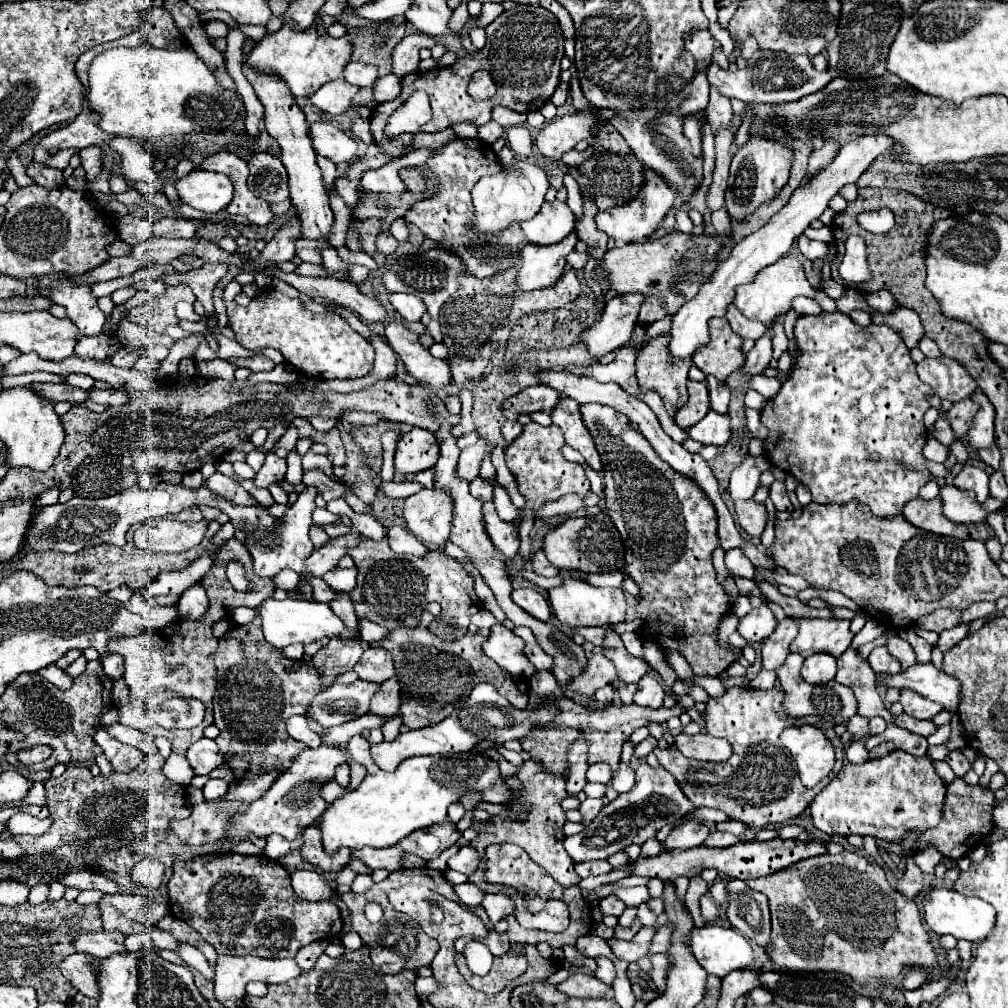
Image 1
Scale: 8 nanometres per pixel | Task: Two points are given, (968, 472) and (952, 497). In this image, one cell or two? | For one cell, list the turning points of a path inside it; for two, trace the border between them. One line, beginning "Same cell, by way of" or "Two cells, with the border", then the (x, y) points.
Two cells, with the border (954, 485), (961, 490), (972, 491), (972, 493), (976, 494), (976, 501), (982, 503), (990, 495)

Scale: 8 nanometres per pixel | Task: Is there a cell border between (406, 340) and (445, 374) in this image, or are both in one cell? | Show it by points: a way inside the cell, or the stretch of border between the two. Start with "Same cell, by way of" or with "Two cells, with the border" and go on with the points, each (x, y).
Same cell, by way of (424, 362)

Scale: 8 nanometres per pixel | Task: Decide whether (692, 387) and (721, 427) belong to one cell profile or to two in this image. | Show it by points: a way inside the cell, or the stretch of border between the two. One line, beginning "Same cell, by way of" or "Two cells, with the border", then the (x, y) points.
Two cells, with the border (687, 431), (688, 429), (691, 429), (691, 426), (695, 426), (697, 422), (700, 422), (707, 415), (707, 412), (709, 412), (709, 410), (711, 409)

